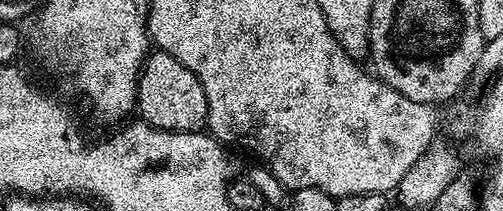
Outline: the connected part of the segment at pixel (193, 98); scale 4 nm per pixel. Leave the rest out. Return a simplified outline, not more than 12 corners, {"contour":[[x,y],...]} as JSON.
{"contour":[[153,51],[136,86],[139,119],[167,132],[208,123],[202,82]]}

